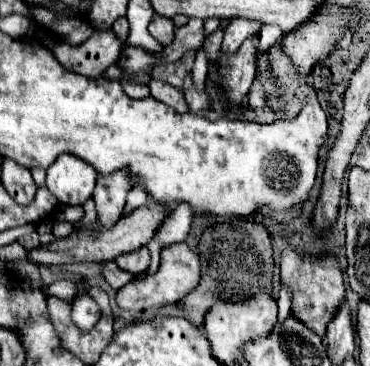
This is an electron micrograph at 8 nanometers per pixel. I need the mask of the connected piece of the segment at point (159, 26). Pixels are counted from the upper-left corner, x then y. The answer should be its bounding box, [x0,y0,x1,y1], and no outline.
[149,16,173,44]

